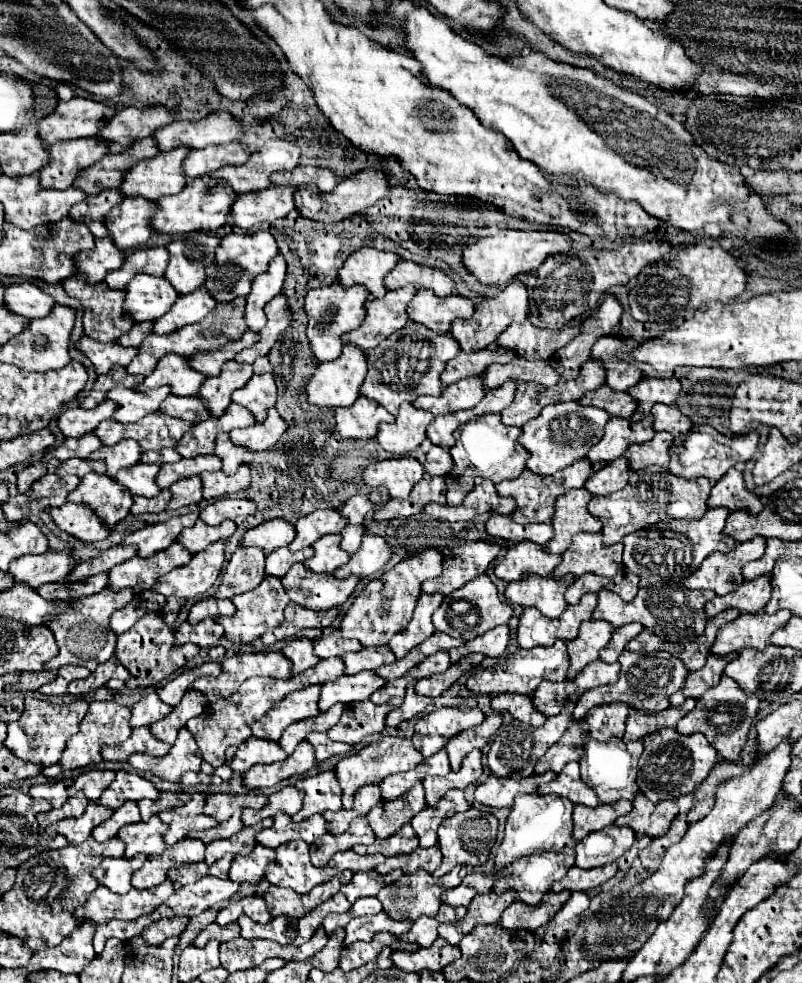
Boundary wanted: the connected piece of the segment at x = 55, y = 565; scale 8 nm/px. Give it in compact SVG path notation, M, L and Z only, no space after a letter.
M46 552L40 556L22 556L10 564L8 574L14 582L26 586L42 586L48 582L60 582L76 566L76 560L66 552Z

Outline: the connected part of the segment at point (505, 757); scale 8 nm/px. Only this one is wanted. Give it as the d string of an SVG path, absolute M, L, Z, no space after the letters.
M567 702L562 708L562 714L558 714L556 718L546 718L546 724L542 728L532 728L526 724L520 724L516 720L510 718L510 714L504 714L504 722L498 728L498 734L494 736L490 750L486 754L486 762L488 768L494 776L498 778L526 778L530 774L534 774L534 766L536 762L546 754L546 750L558 742L558 738L566 732L566 726L572 722L572 710L575 703Z

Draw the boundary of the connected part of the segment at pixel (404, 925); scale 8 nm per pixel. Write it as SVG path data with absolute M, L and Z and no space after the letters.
M380 912L376 916L362 916L362 918L352 918L346 926L346 938L344 946L350 946L354 942L370 942L374 934L378 932L390 932L394 936L400 936L402 932L410 930L410 922L396 922L392 920L386 912Z

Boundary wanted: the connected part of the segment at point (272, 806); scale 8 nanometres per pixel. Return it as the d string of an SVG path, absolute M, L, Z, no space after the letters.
M286 786L280 792L270 794L266 806L268 806L270 816L274 816L278 812L284 812L288 816L294 816L302 808L302 794L294 786Z

